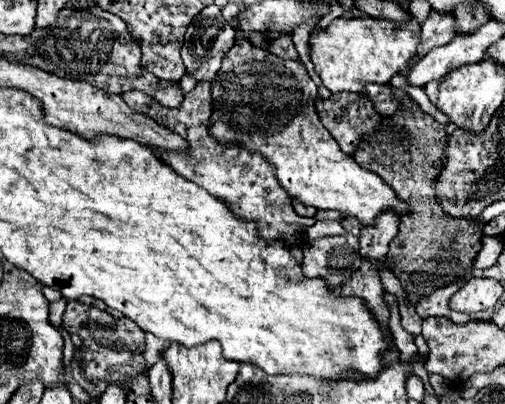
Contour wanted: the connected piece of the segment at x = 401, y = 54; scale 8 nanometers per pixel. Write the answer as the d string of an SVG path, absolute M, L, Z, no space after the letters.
M374 17L334 19L326 29L314 27L308 39L310 59L322 83L332 91L364 91L366 83L388 83L394 73L408 67L420 43L420 23L410 19L408 25L394 27L390 21Z

